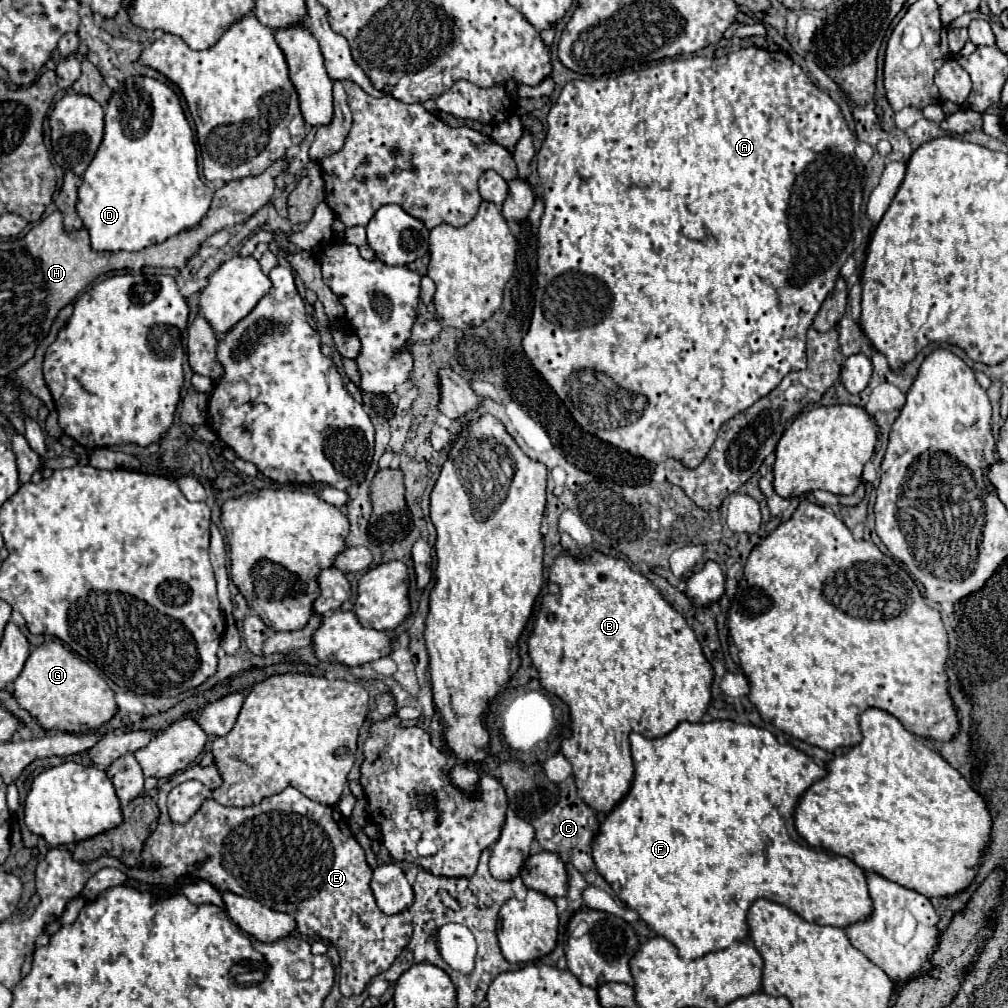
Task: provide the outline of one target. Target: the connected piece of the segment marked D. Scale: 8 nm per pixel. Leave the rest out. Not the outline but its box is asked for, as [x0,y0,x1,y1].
[77,75,213,251]

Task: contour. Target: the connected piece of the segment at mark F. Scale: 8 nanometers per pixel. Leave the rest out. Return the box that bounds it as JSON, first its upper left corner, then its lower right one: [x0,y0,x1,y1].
[593,721,873,961]

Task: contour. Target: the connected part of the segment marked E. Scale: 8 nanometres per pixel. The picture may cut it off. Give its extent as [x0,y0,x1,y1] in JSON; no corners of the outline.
[127,765,413,997]

